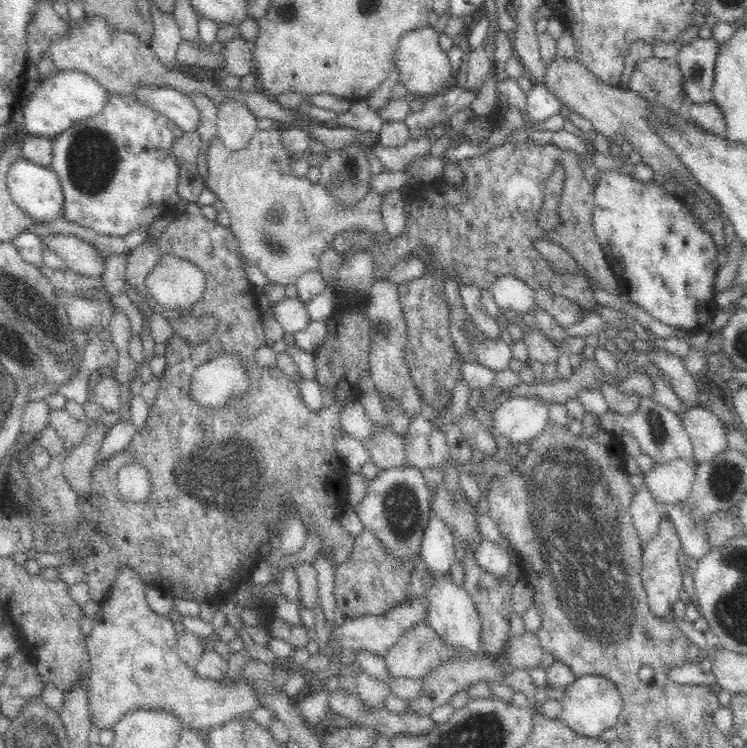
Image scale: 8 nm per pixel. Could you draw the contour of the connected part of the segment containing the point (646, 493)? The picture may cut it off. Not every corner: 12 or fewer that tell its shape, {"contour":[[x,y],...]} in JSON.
{"contour":[[646,484],[635,489],[631,521],[643,544],[662,511]]}

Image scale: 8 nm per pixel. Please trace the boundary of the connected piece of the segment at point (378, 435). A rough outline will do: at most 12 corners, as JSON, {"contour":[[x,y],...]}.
{"contour":[[388,425],[361,440],[378,472],[405,466],[403,436]]}

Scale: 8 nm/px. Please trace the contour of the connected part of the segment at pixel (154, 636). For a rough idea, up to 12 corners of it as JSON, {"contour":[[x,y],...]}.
{"contour":[[119,567],[86,648],[92,725],[163,711],[210,731],[265,706],[198,676]]}

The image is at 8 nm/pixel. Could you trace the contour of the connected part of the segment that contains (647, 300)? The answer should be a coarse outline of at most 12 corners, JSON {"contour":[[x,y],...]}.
{"contour":[[617,169],[595,236],[670,328],[716,314],[720,248],[685,201]]}

